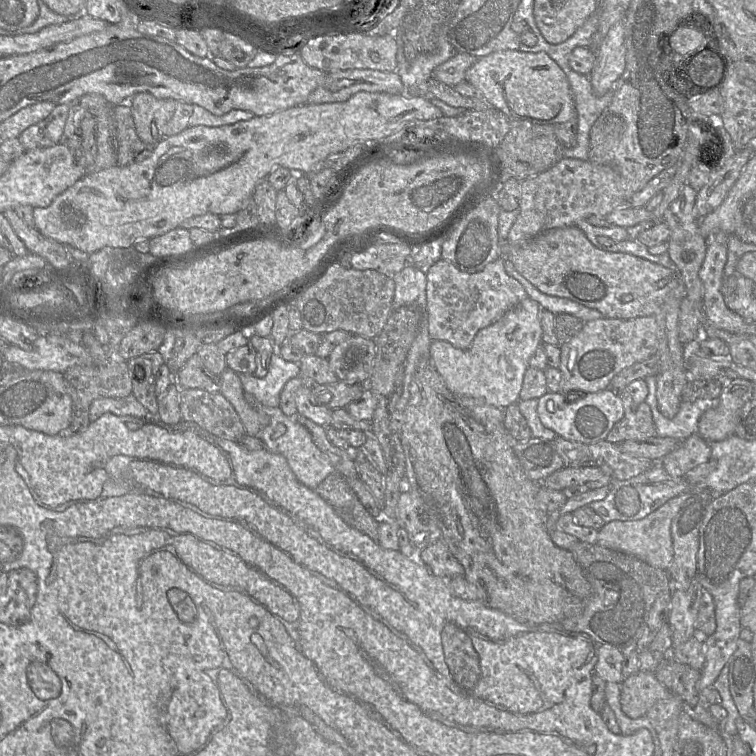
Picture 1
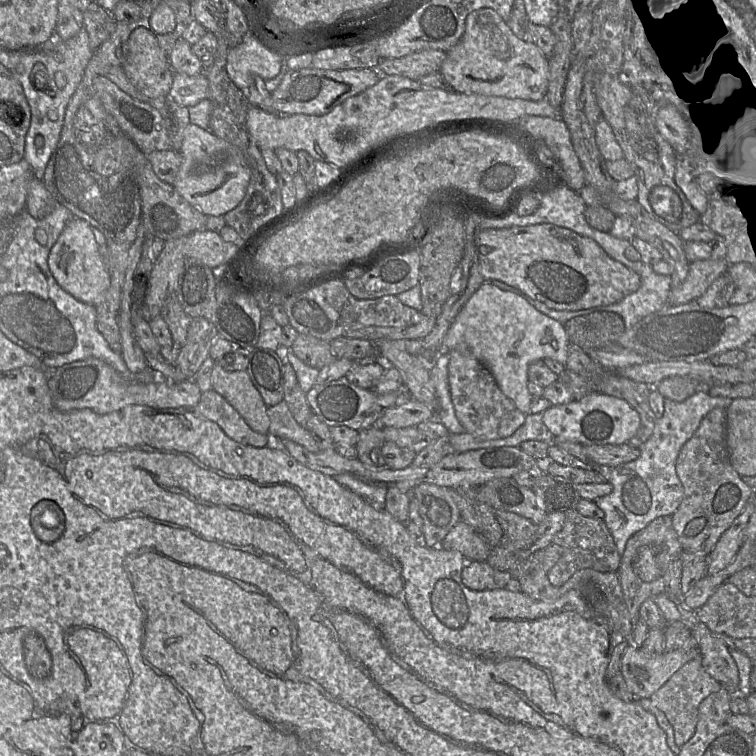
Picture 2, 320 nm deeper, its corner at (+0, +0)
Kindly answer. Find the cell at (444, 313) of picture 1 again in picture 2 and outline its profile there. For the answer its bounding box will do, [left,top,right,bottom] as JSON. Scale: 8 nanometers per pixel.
[448,350,526,439]

